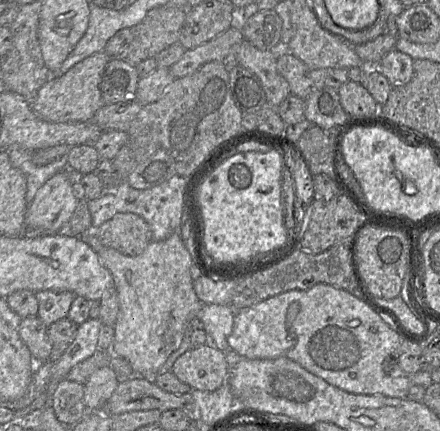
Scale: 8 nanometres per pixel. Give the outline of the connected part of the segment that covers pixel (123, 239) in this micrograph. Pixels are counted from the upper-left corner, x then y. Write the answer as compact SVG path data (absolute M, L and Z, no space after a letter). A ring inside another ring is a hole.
M118 213L93 229L103 245L131 257L142 254L153 241L148 223L133 213Z

